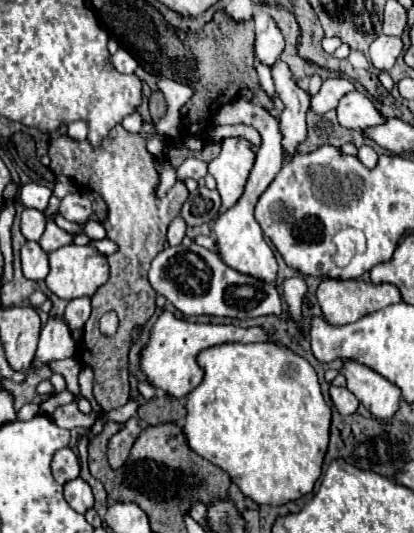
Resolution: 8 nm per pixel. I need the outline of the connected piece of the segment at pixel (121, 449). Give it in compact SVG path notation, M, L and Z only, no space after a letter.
M130 418L124 424L124 428L108 440L108 462L112 468L120 468L126 462L140 432L142 432L142 426L140 426L138 418Z

